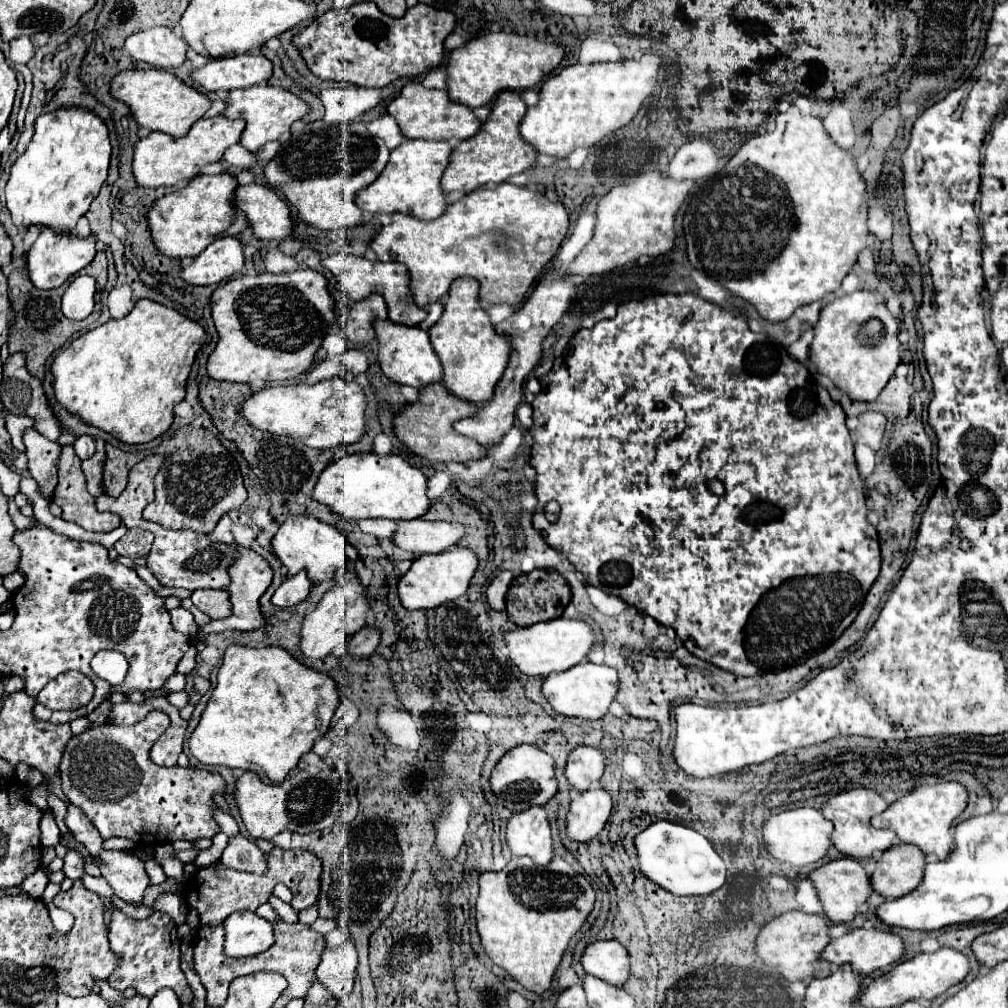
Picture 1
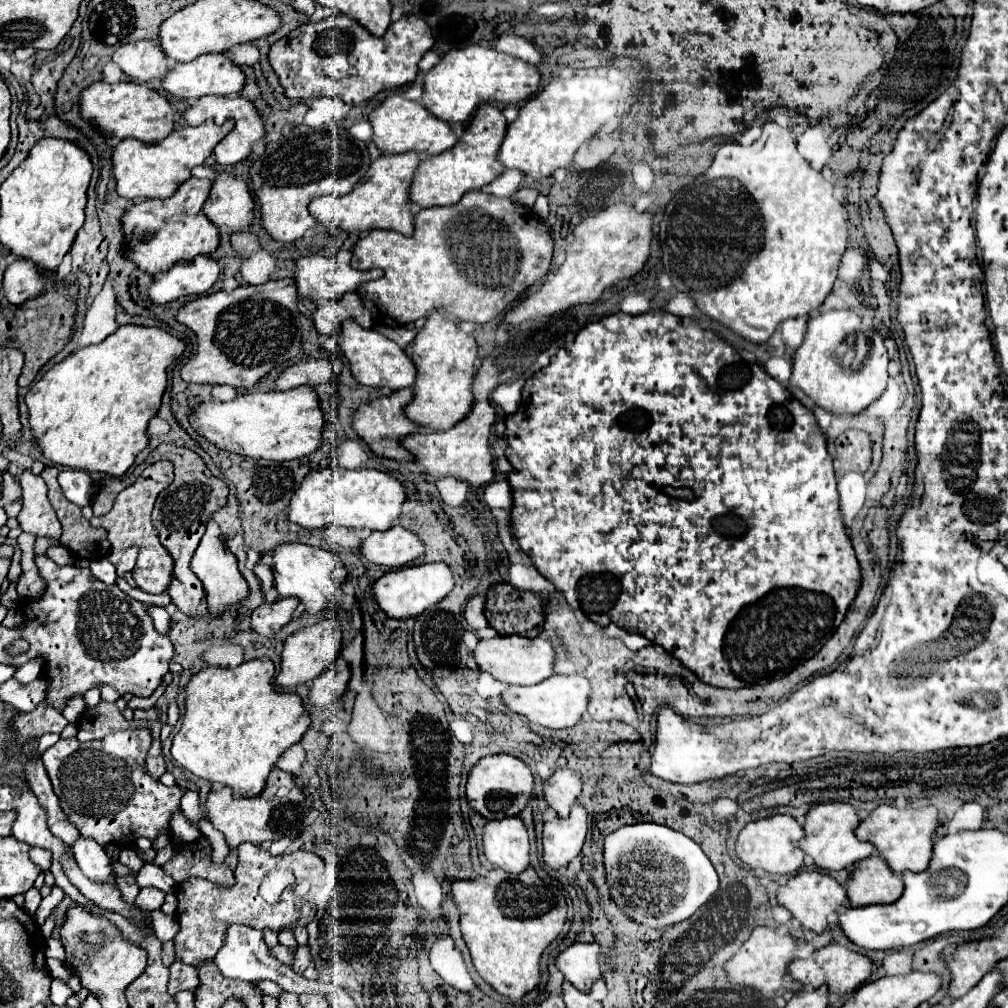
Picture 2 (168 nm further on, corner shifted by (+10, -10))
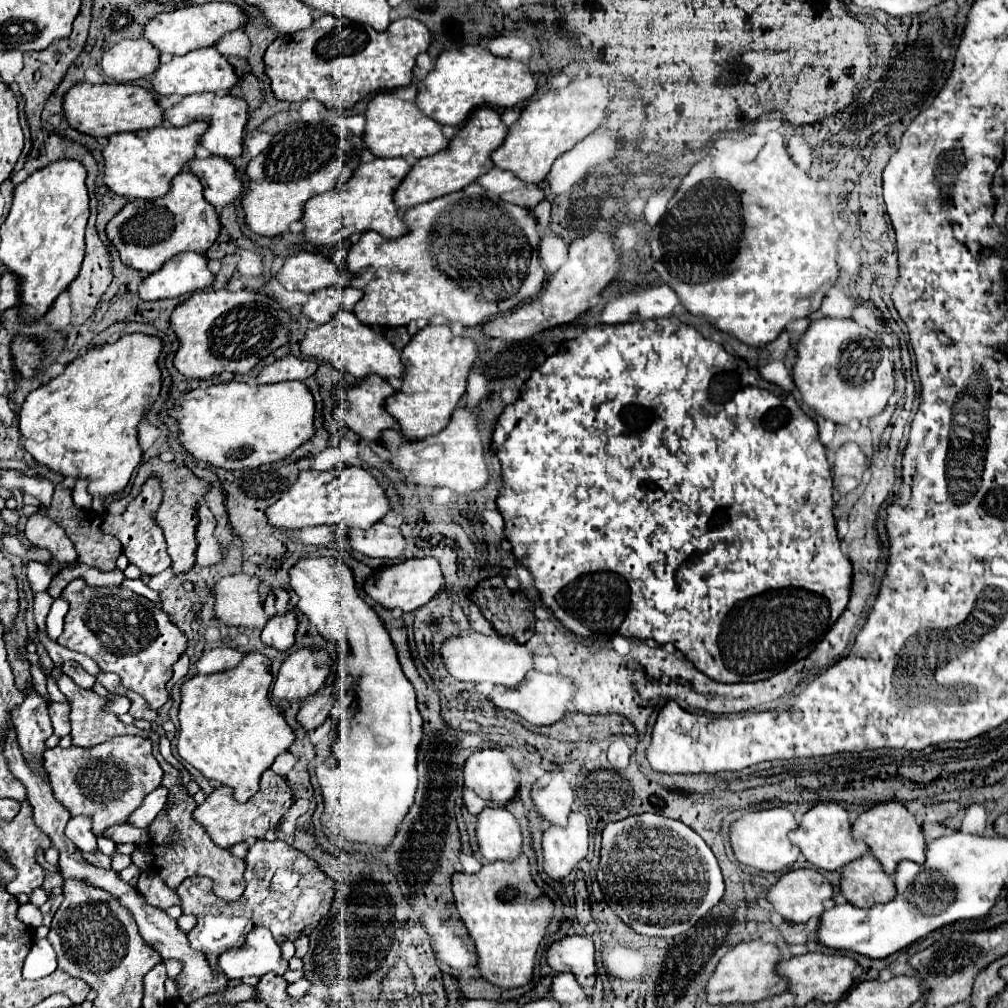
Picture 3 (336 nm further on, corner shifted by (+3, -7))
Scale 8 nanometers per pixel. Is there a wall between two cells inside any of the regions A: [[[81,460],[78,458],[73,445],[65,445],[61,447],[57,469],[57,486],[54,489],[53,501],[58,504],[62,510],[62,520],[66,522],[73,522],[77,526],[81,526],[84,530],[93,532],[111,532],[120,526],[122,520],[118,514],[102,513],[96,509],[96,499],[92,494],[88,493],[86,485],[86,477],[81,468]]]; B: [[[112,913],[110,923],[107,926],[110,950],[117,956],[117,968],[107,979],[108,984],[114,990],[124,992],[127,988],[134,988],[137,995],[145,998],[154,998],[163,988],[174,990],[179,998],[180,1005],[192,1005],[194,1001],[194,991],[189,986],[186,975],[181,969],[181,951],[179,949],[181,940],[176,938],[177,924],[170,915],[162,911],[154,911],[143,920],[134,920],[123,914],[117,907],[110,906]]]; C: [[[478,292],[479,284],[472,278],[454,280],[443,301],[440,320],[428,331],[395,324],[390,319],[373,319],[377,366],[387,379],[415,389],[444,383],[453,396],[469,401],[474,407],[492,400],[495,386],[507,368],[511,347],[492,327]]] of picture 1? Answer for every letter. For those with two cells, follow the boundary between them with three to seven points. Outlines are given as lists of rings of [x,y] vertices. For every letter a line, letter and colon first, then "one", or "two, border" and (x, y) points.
A: one
B: one
C: two, border (427, 331), (429, 342), (441, 366), (443, 382)

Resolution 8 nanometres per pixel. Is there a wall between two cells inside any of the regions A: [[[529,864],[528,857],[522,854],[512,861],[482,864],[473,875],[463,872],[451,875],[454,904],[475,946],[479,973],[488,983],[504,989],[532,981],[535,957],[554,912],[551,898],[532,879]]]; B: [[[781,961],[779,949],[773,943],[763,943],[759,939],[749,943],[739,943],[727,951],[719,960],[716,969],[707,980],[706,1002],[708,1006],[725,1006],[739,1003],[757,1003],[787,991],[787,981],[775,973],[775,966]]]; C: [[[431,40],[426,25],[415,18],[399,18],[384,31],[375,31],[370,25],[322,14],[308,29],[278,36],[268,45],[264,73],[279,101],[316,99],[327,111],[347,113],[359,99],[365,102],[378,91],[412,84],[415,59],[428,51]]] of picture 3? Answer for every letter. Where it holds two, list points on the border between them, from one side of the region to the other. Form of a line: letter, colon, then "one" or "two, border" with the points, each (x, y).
A: one
B: one
C: one

